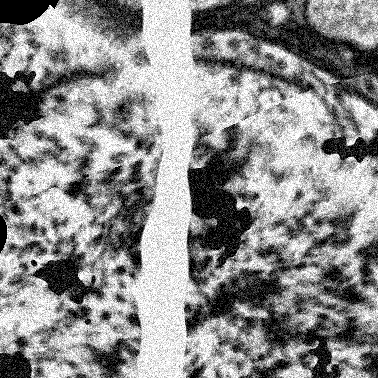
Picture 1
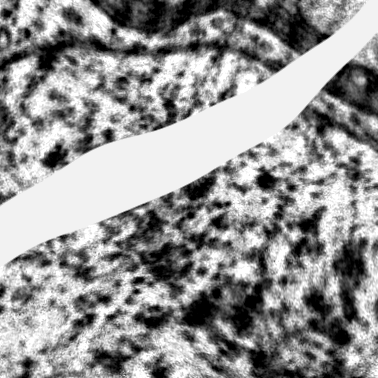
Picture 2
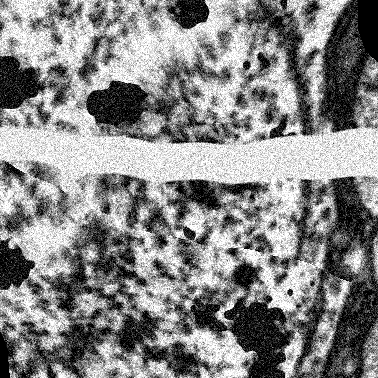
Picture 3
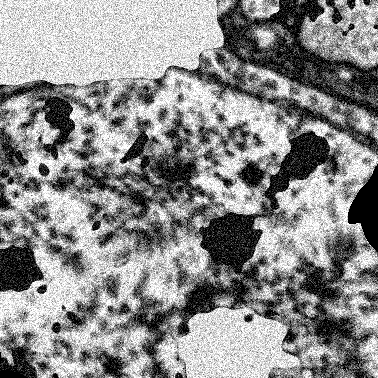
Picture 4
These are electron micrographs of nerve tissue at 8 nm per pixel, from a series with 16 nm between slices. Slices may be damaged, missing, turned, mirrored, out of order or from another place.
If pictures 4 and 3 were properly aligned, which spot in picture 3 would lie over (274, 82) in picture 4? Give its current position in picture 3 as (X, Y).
(339, 291)

